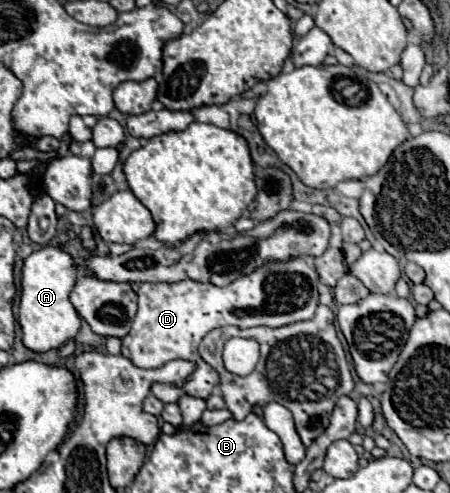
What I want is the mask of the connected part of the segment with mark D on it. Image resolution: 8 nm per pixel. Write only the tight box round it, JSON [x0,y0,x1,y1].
[122,258,318,402]

